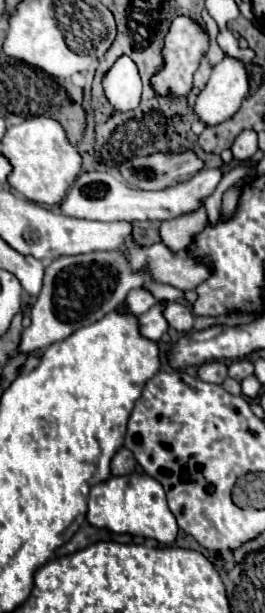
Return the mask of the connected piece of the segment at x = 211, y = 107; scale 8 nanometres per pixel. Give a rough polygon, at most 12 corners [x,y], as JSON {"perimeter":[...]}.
{"perimeter":[[224,56],[194,104],[206,126],[228,120],[248,94],[240,58]]}

